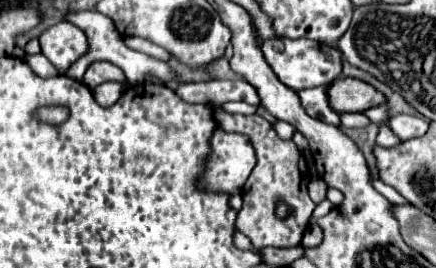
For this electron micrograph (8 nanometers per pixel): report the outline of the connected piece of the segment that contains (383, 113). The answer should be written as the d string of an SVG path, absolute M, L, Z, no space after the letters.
M377 105L377 109L367 109L367 111L363 111L363 113L365 113L373 123L387 121L389 119L388 109L385 105Z

